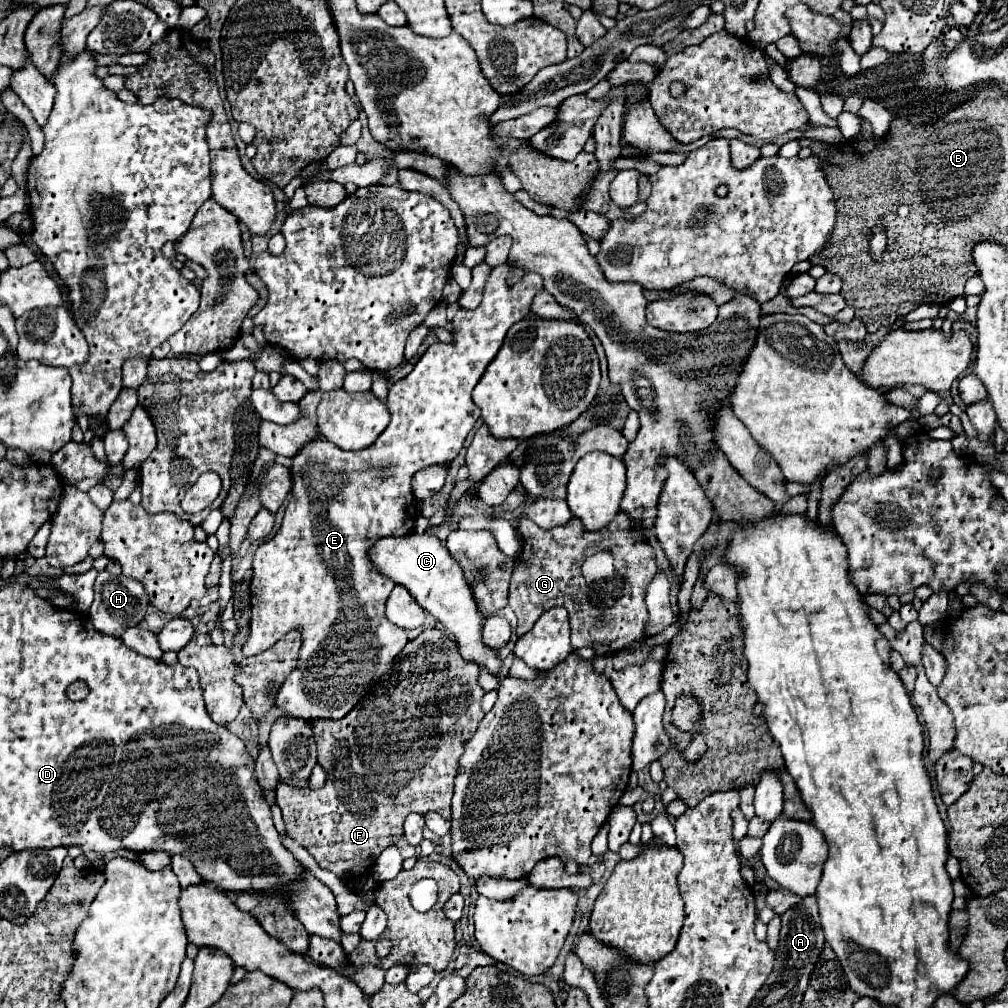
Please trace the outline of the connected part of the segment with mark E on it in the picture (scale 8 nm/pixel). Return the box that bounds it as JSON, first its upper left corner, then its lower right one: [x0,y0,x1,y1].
[246,265,544,721]

